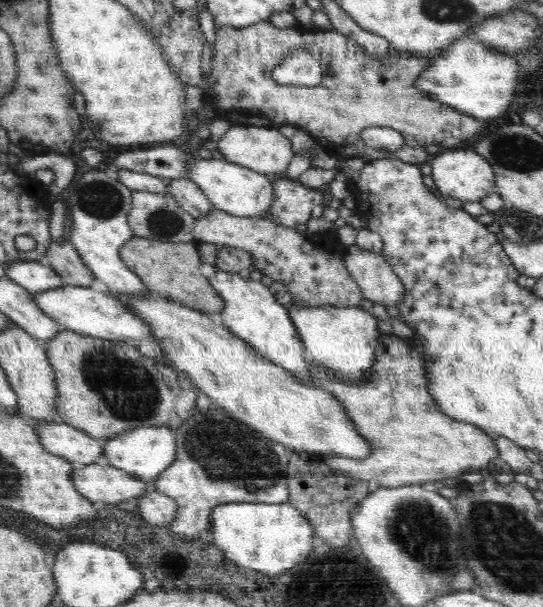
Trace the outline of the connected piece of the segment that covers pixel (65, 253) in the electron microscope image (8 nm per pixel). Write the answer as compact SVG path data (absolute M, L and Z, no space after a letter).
M52 241L49 243L42 263L51 267L66 286L90 287L93 283L92 270L84 264L71 242Z

